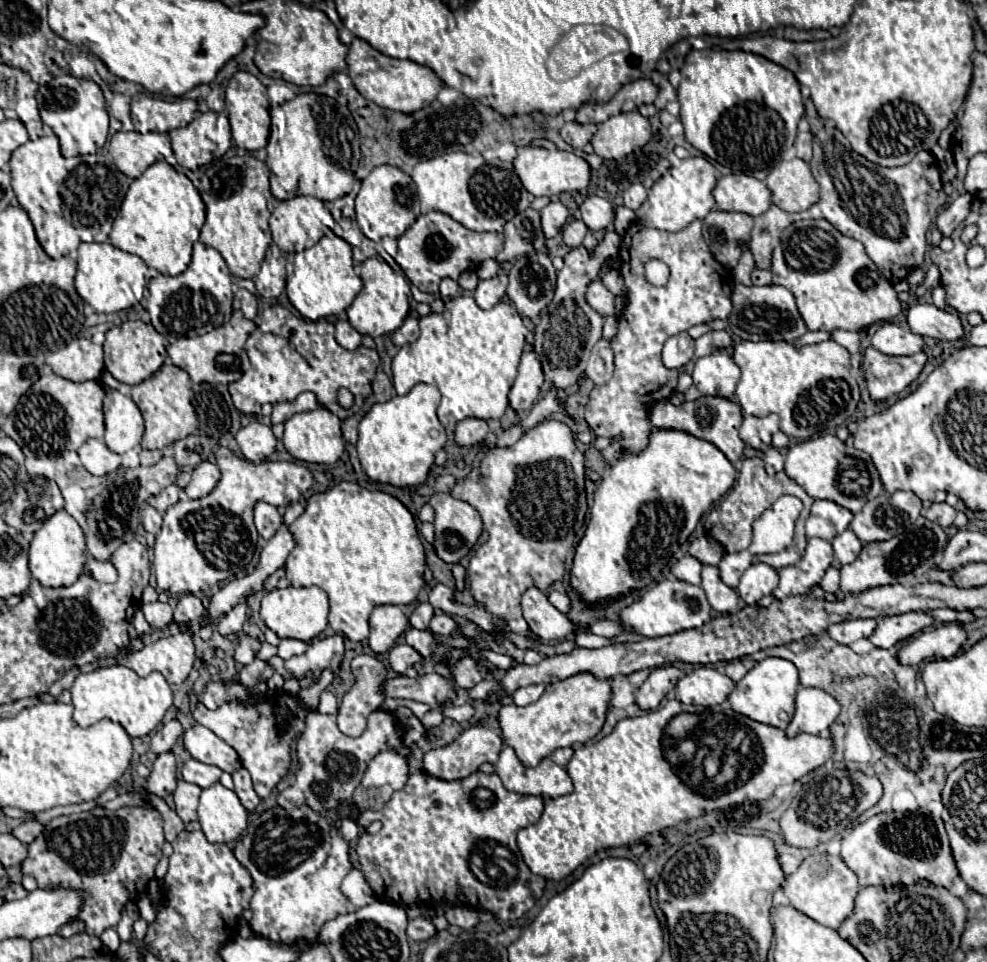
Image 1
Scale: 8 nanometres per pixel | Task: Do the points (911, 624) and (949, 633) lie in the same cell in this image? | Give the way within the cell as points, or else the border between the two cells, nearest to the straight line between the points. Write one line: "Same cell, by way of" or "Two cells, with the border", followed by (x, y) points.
Two cells, with the border (899, 646), (915, 637), (923, 629), (933, 627), (935, 624)

